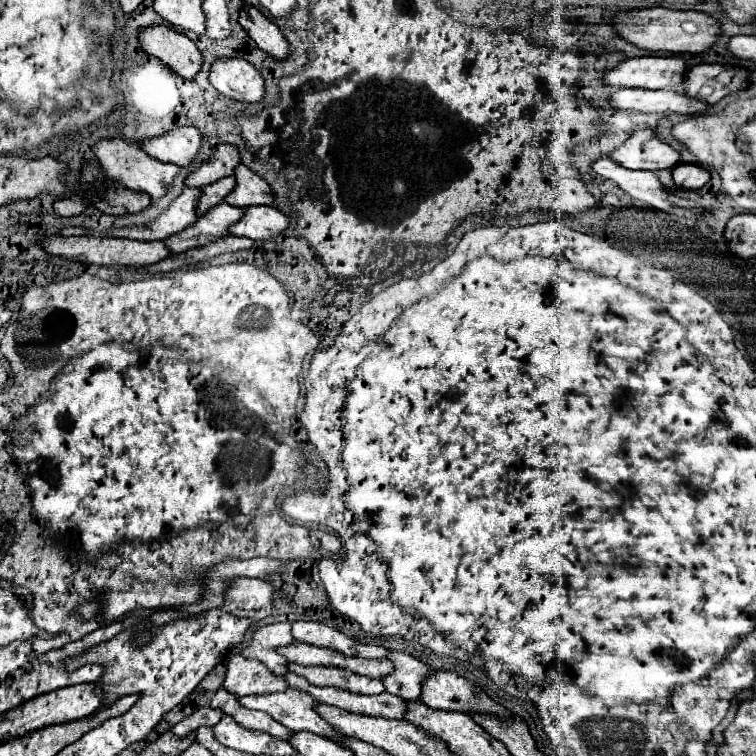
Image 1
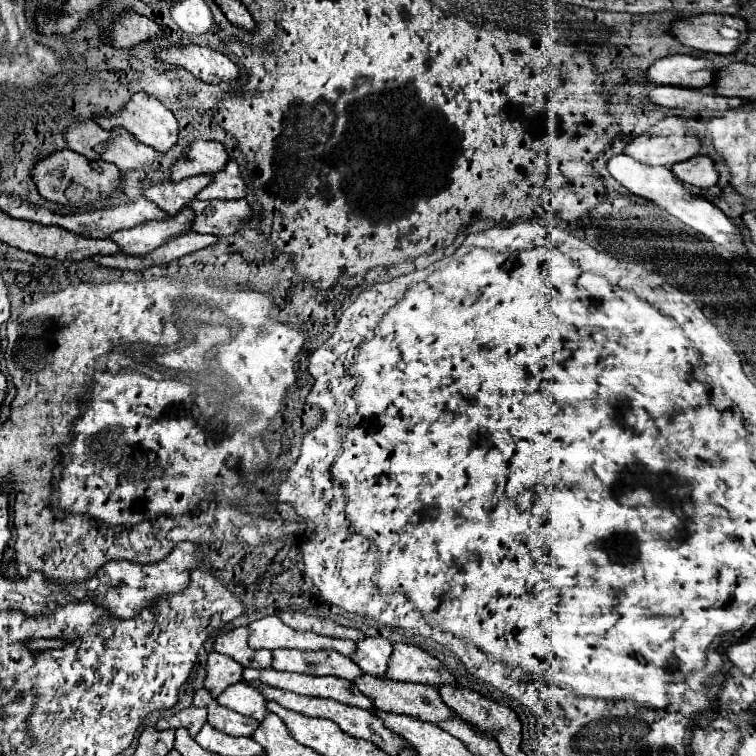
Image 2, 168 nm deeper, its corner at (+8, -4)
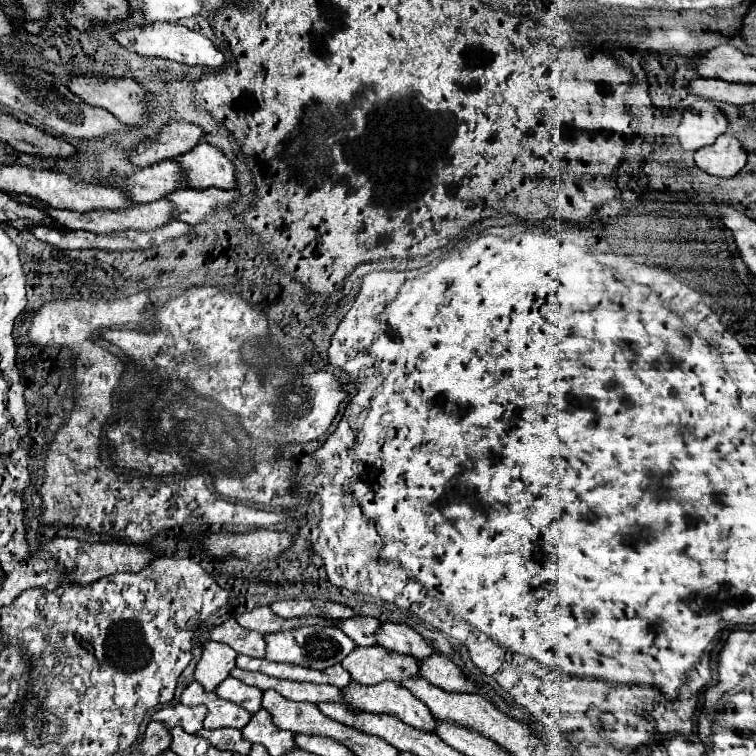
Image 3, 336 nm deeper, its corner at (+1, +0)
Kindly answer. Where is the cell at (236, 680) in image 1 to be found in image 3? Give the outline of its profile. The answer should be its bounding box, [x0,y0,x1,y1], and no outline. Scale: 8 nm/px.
[195,641,235,691]

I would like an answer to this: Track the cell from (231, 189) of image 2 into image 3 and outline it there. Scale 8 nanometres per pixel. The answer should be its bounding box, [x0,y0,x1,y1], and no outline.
[175,143,235,189]

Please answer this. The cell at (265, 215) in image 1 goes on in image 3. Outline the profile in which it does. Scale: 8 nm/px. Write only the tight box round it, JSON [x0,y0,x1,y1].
[167,189,239,225]

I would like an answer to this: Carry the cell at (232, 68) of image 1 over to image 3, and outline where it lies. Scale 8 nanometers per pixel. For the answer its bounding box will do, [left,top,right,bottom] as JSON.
[113,23,225,67]

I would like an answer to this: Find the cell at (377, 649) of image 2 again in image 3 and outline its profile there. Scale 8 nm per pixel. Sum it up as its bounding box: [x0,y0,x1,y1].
[333,615,381,647]

